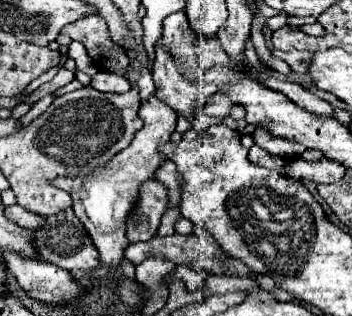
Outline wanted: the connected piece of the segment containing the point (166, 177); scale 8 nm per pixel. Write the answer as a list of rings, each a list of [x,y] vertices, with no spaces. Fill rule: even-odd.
[[[165,161],[165,165],[161,167],[161,171],[157,173],[155,179],[161,179],[161,183],[167,185],[169,193],[171,193],[171,199],[169,199],[169,207],[177,207],[179,201],[181,201],[181,175],[177,173],[177,165],[173,165],[171,161]]]

